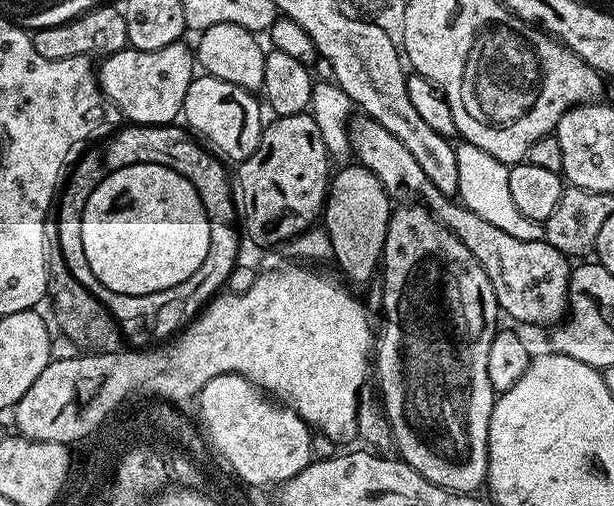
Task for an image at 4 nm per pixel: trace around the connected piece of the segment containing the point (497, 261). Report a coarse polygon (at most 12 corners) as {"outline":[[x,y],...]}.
{"outline":[[369,116],[350,152],[387,198],[422,205],[485,269],[500,312],[554,324],[573,270],[543,239],[517,241],[441,193]]}

